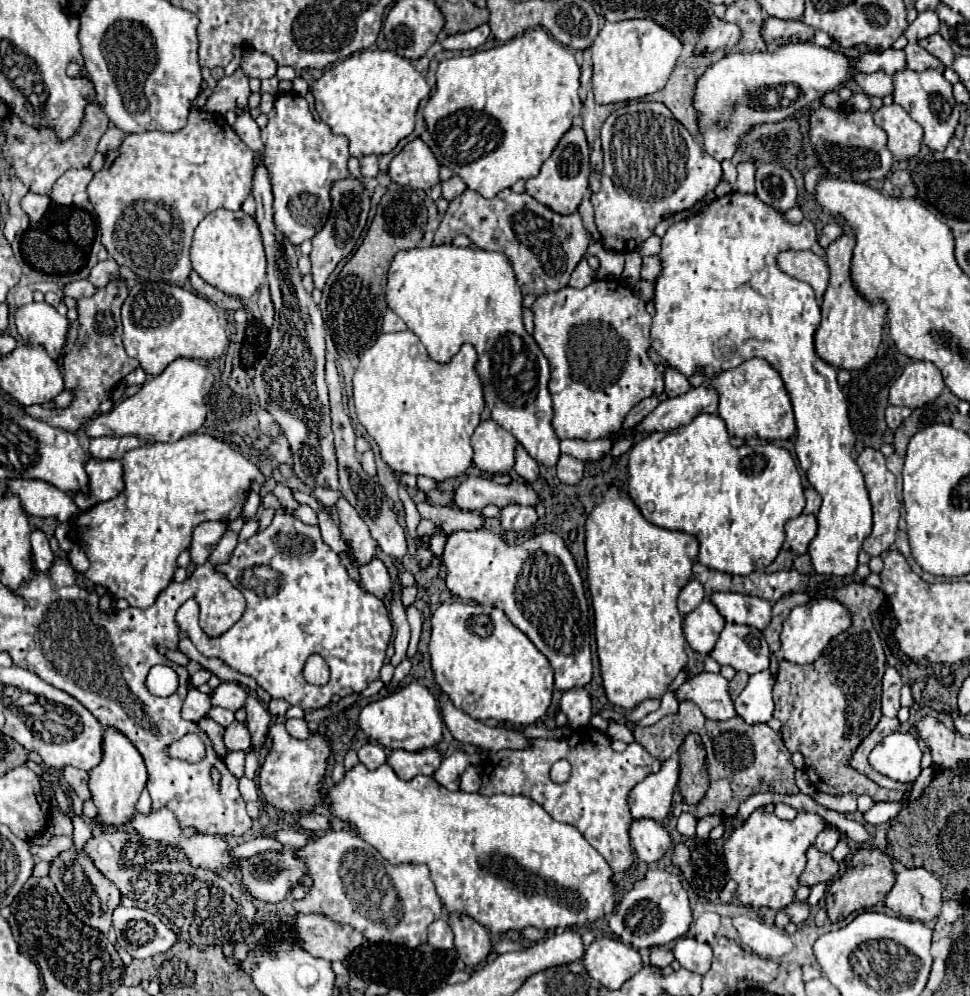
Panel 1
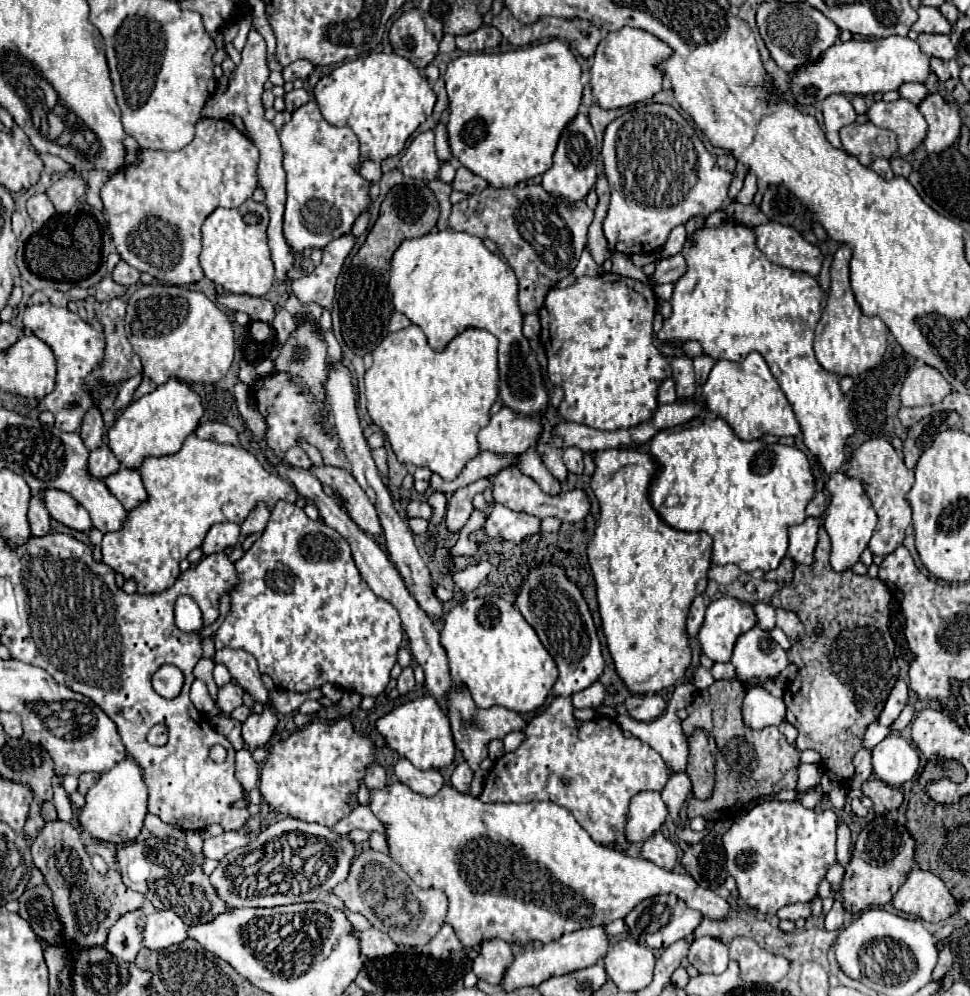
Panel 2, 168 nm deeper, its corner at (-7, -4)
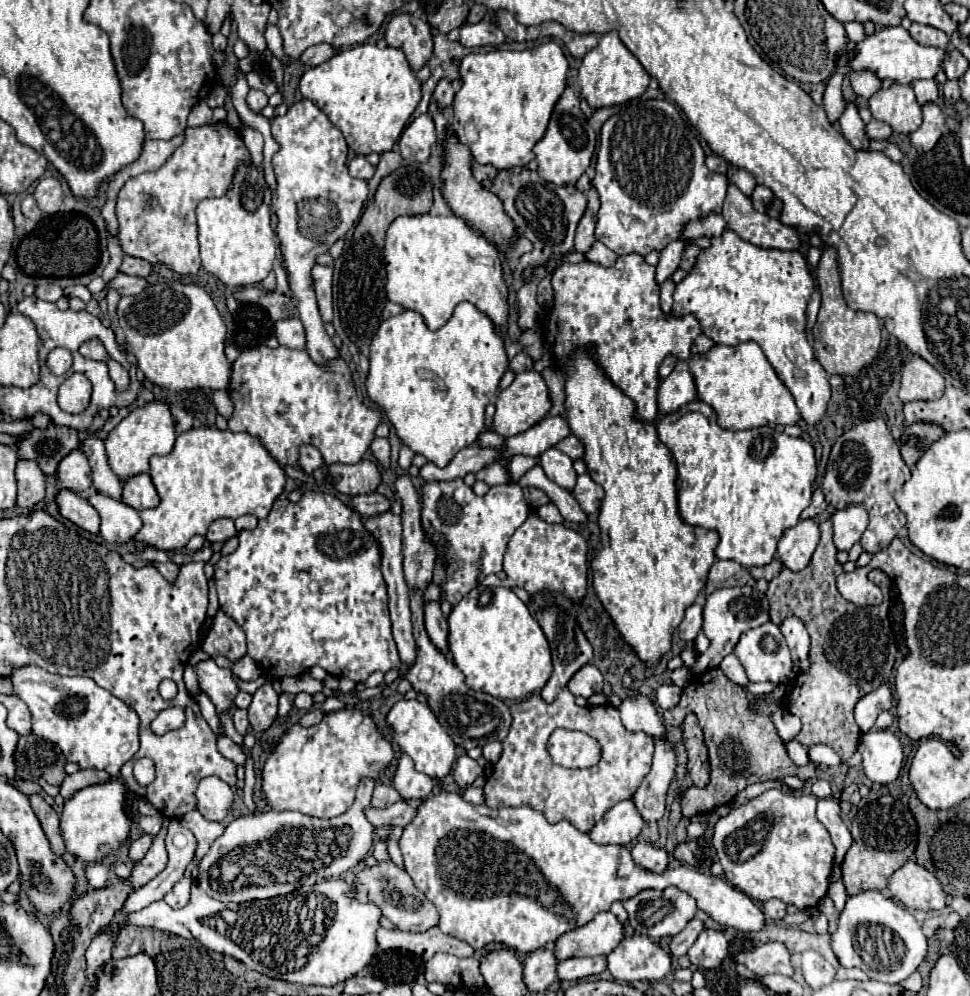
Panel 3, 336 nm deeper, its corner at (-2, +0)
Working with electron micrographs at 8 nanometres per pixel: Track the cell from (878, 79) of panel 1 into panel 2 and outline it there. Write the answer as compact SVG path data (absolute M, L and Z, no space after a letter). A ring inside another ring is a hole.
M919 82L917 84L903 84L897 92L899 92L901 98L909 100L911 104L919 104L929 94L929 90L923 84L919 84Z

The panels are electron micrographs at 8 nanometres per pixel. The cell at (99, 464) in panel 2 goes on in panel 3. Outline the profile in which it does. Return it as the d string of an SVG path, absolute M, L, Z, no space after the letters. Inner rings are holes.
M72 450L56 470L56 486L74 490L74 492L86 492L92 486L90 478L90 464L82 450Z

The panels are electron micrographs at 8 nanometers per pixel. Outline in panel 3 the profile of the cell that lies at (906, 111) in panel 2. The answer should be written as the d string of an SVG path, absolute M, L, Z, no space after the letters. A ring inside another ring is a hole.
M894 82L890 88L880 88L870 98L874 120L888 122L894 132L910 134L922 124L922 110L910 84Z

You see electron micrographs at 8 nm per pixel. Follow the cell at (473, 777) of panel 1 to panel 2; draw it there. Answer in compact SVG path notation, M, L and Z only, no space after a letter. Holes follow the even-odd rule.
M453 690L451 692L449 722L451 722L455 746L463 752L465 762L473 770L473 780L471 780L469 794L479 796L483 792L483 782L485 782L481 762L487 758L487 742L491 742L493 738L503 738L507 732L523 730L527 726L527 720L523 716L519 716L519 714L511 714L511 710L499 710L499 706L493 706L489 710L475 710L475 704L473 704L471 696L467 694L467 690Z

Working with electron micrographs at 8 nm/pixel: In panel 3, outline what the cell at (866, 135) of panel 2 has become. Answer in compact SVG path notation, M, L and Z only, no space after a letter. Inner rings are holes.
M872 120L870 124L866 124L866 134L868 134L868 138L886 138L888 140L892 134L892 128L886 122Z

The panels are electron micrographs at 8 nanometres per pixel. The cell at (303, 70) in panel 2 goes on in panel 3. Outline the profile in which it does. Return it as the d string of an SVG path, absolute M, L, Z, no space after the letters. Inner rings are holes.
M324 42L324 44L310 46L310 48L300 56L300 60L302 60L304 64L308 64L308 66L318 66L318 64L330 60L336 52L338 52L338 50L336 50L334 46L330 46L330 44Z

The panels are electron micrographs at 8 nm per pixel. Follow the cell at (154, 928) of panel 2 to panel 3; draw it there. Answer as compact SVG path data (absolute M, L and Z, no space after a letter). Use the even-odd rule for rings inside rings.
M186 870L186 876L164 896L166 904L170 904L174 908L182 908L182 906L186 906L190 902L190 886L192 886L192 882L190 882L188 874L190 874L190 870Z

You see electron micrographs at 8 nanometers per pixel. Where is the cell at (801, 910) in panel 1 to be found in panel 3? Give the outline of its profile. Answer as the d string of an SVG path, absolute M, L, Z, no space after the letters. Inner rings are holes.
M770 898L762 906L764 906L766 916L770 916L772 920L782 920L786 916L786 904L782 900L778 900L778 898Z

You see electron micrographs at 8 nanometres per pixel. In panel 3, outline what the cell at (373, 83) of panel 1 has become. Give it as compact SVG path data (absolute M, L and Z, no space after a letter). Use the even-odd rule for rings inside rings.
M358 44L348 50L340 50L330 62L324 62L320 66L314 66L306 70L300 78L300 94L314 102L326 116L328 120L344 134L348 148L352 148L356 154L382 154L394 148L398 142L408 118L412 116L414 108L420 102L420 82L416 74L410 70L408 60L402 50L398 48L378 48L374 44Z

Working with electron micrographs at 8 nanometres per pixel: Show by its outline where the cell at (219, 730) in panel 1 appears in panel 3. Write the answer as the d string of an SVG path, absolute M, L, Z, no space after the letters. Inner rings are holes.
M236 710L234 712L234 726L236 726L236 730L240 732L240 734L246 734L248 732L248 728L250 728L250 722L248 722L248 710Z

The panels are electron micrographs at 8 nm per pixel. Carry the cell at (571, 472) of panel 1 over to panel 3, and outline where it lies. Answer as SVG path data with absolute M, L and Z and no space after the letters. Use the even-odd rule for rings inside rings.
M574 434L566 436L564 440L560 440L560 442L556 444L556 448L558 448L560 452L568 454L572 460L578 460L578 458L582 458L582 456L584 456L584 444L582 444L582 442L580 442L580 438L576 438Z

